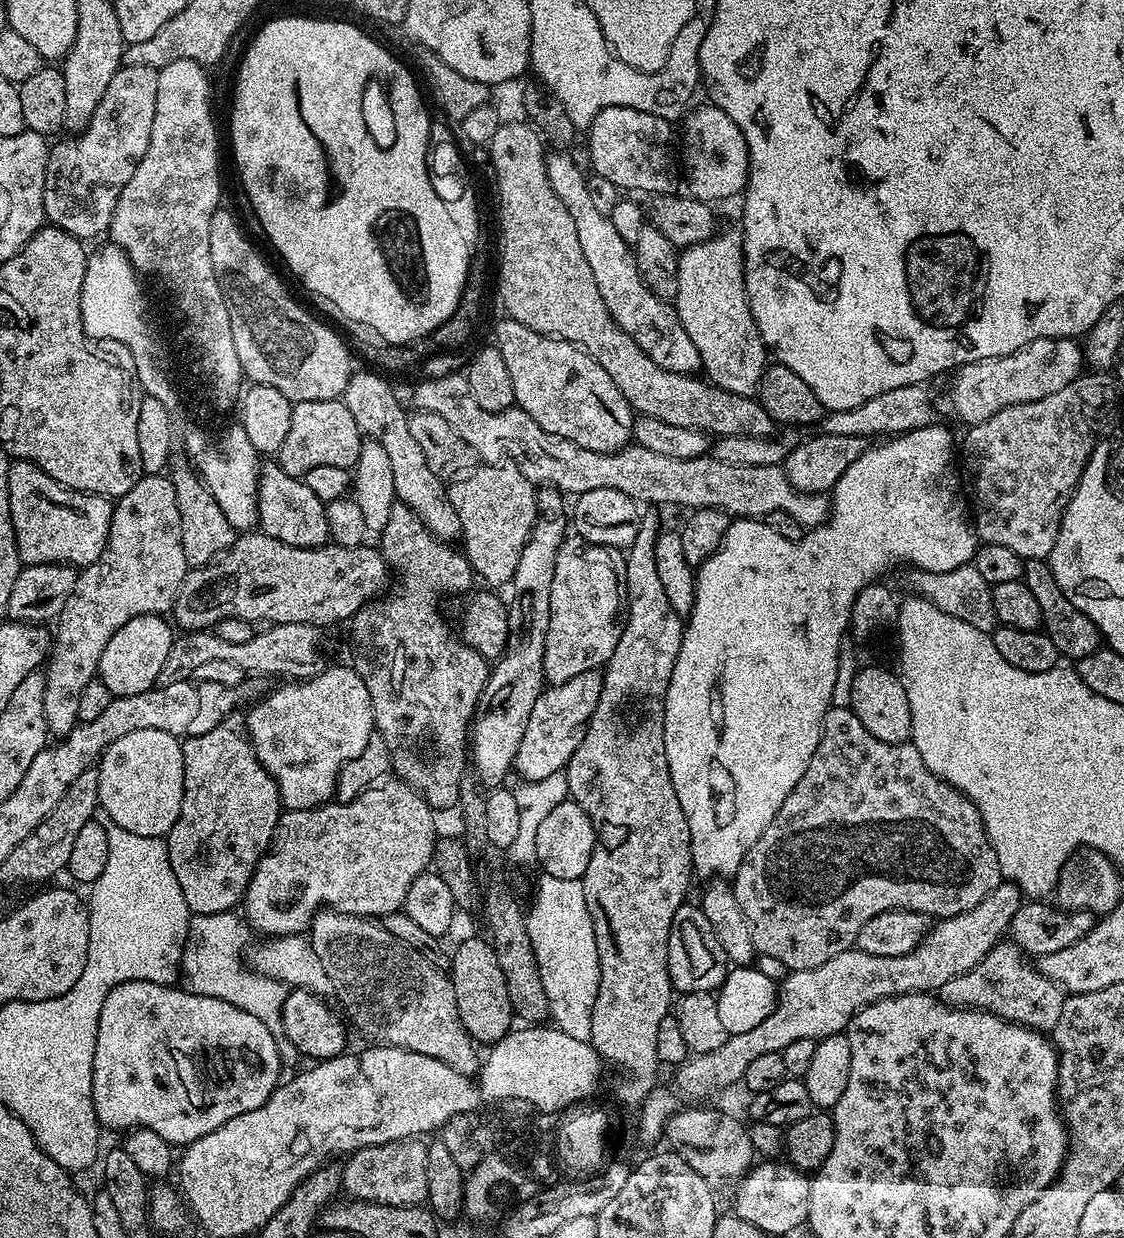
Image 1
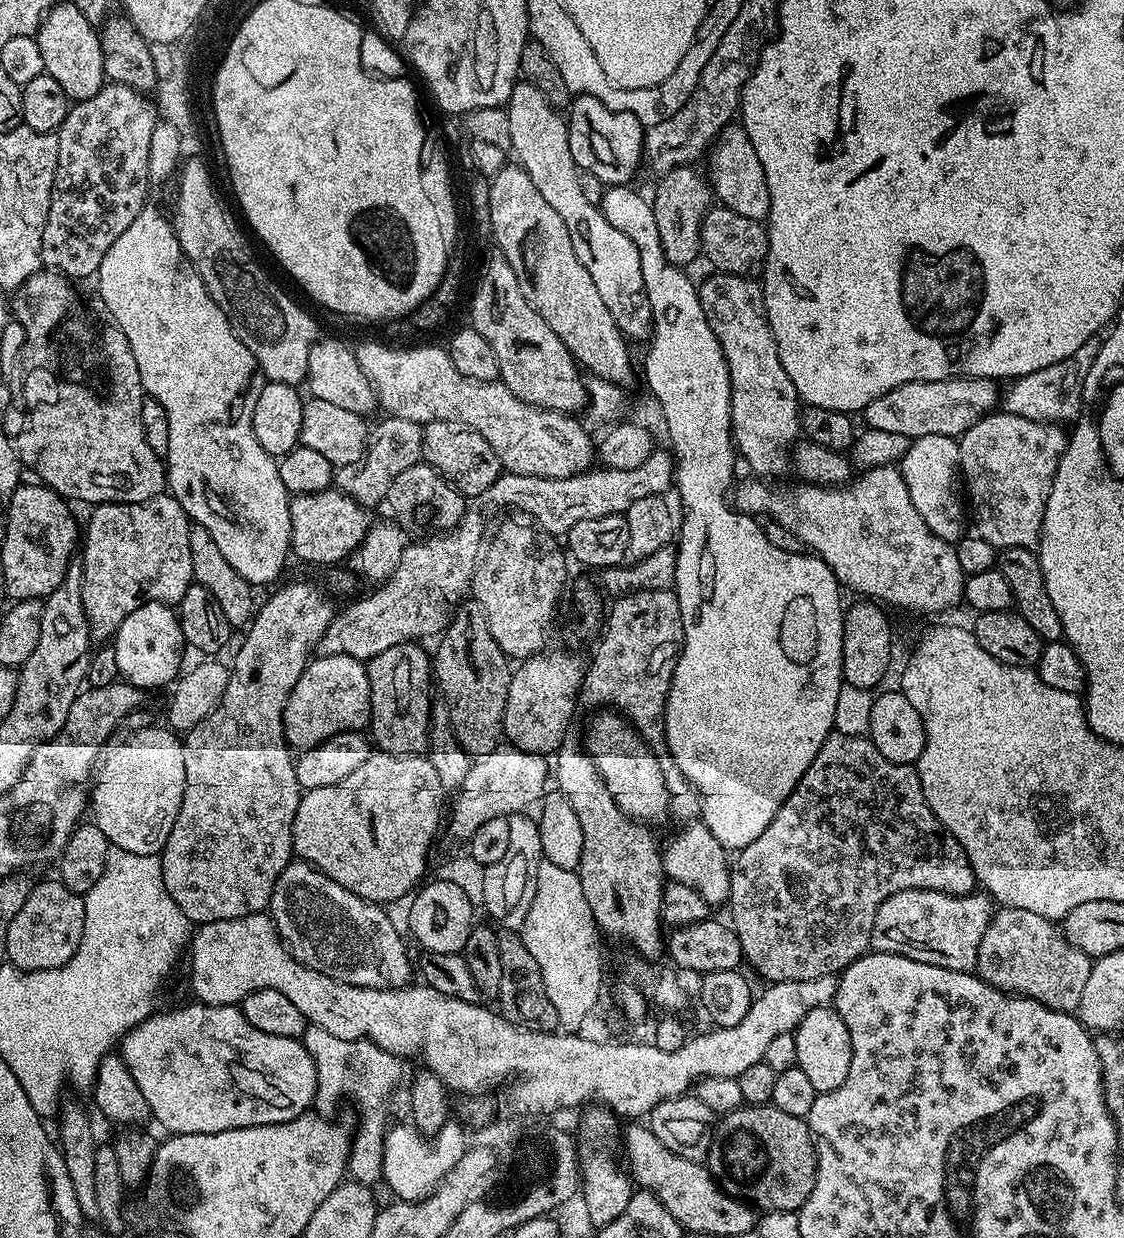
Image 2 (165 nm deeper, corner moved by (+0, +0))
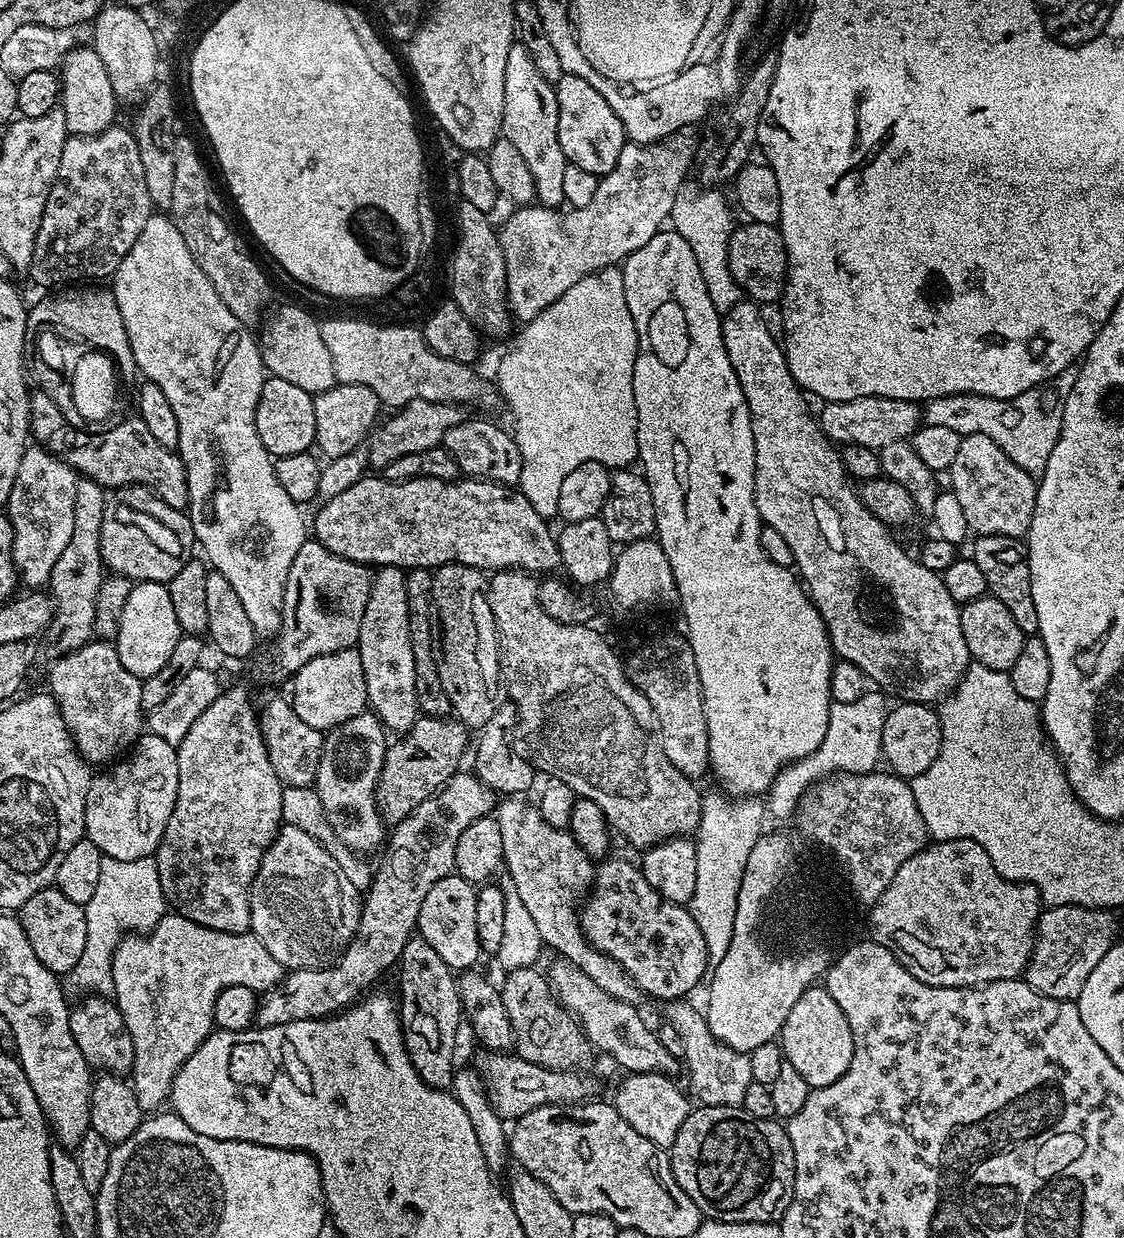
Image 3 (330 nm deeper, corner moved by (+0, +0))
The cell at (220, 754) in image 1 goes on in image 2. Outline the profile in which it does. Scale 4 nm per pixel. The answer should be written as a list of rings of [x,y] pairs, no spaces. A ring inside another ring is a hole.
[[[296,580],[278,589],[261,608],[259,605],[255,609],[236,652],[236,661],[231,661],[222,702],[183,737],[186,786],[178,818],[174,818],[174,830],[170,830],[159,858],[162,882],[166,882],[170,898],[178,902],[182,914],[193,925],[264,912],[278,874],[293,859],[292,827],[302,789],[296,777],[293,749],[284,737],[284,711],[316,643],[332,621],[334,607],[325,592],[314,584]]]

